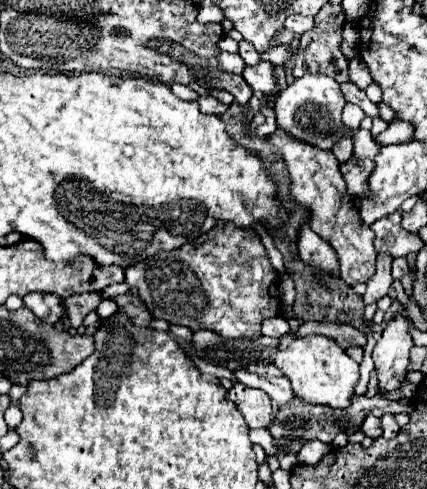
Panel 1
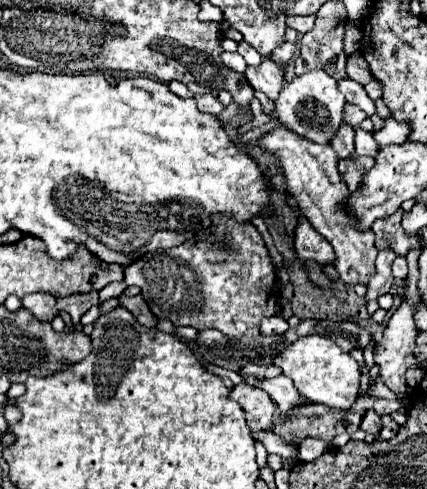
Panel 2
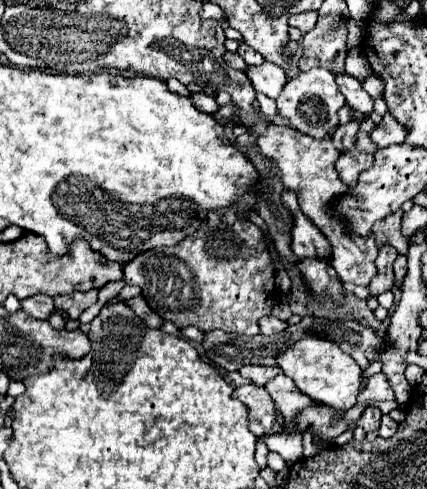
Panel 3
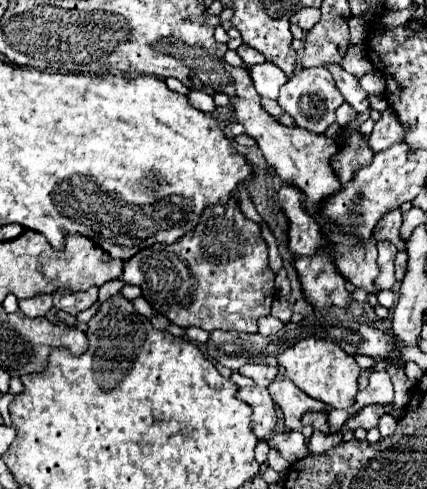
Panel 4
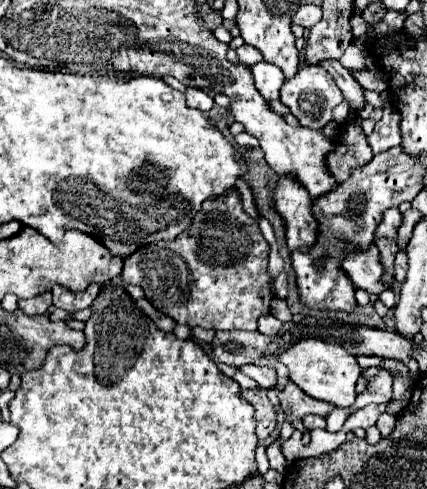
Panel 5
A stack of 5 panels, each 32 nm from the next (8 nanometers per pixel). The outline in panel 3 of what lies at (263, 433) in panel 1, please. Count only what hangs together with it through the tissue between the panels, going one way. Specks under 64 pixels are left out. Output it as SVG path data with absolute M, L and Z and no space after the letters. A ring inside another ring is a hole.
M270 434L263 438L268 450L280 454L288 463L295 463L302 458L302 437L298 434Z

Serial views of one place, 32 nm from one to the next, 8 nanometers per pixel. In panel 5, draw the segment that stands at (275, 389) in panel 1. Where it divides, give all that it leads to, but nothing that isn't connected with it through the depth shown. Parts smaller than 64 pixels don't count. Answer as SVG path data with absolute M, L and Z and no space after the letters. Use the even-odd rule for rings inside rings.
M286 382L282 388L278 388L278 400L280 406L288 418L288 422L294 422L294 426L300 430L302 428L302 418L306 414L320 414L328 416L328 412L334 408L328 402L314 400L308 394L304 394L294 382Z

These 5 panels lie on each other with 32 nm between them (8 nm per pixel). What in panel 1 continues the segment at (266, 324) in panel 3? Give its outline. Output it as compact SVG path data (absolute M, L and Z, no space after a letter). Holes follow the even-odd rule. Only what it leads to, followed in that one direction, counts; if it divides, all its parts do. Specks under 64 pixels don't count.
M282 316L268 318L268 320L264 320L264 324L262 324L262 334L264 334L264 336L270 336L270 338L282 338L282 336L288 334L288 332L290 332L288 320L282 318Z

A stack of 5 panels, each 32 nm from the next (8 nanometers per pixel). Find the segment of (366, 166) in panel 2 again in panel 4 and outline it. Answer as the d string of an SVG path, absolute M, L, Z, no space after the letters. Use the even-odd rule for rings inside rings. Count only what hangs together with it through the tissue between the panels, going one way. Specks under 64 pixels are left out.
M346 146L346 148L340 148L340 152L332 160L332 166L334 166L336 176L340 176L340 182L346 184L346 182L350 182L356 176L356 172L360 168L370 166L372 158L374 158L374 154L368 148Z

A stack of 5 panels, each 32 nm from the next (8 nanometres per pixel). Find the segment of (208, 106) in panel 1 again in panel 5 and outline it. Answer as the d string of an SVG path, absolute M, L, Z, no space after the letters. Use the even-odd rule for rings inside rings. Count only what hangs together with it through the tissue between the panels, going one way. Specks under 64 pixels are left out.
M186 88L186 100L188 100L188 106L198 108L202 112L208 112L214 106L214 100L204 90L198 90L198 88Z

